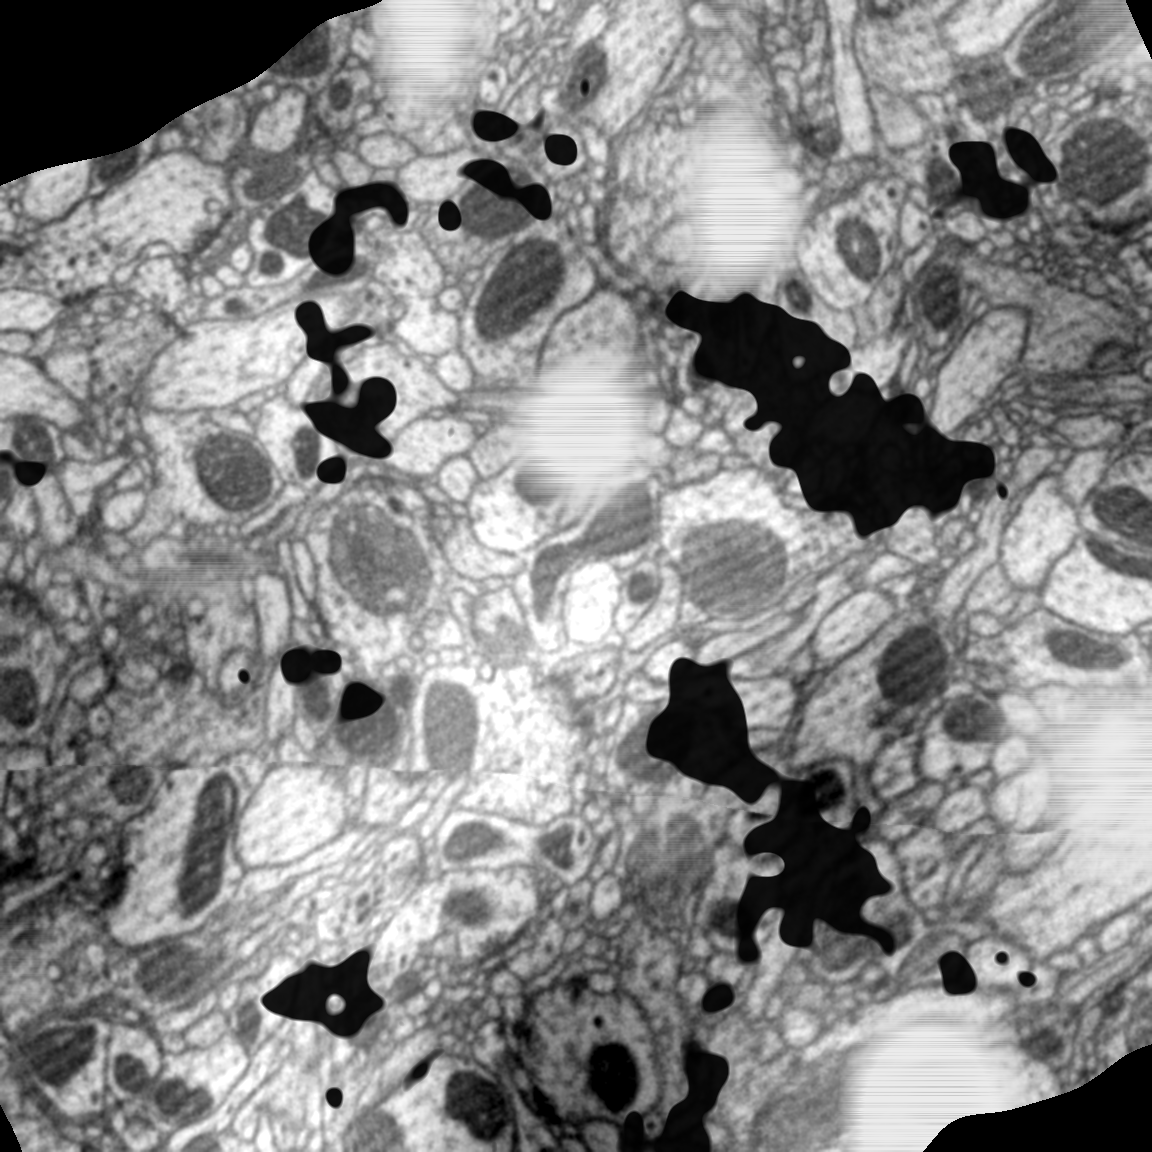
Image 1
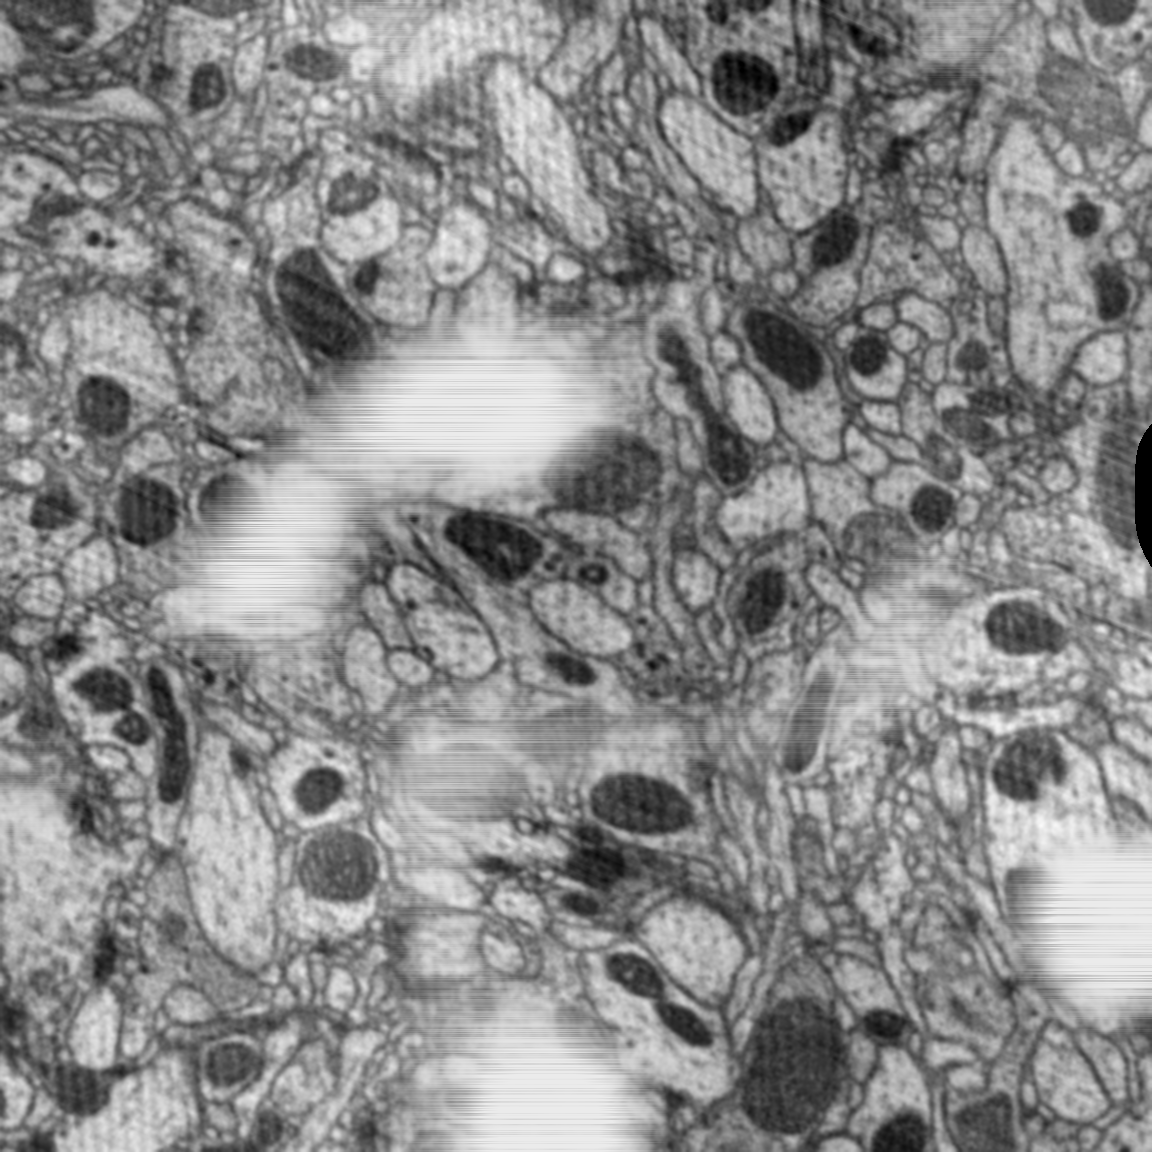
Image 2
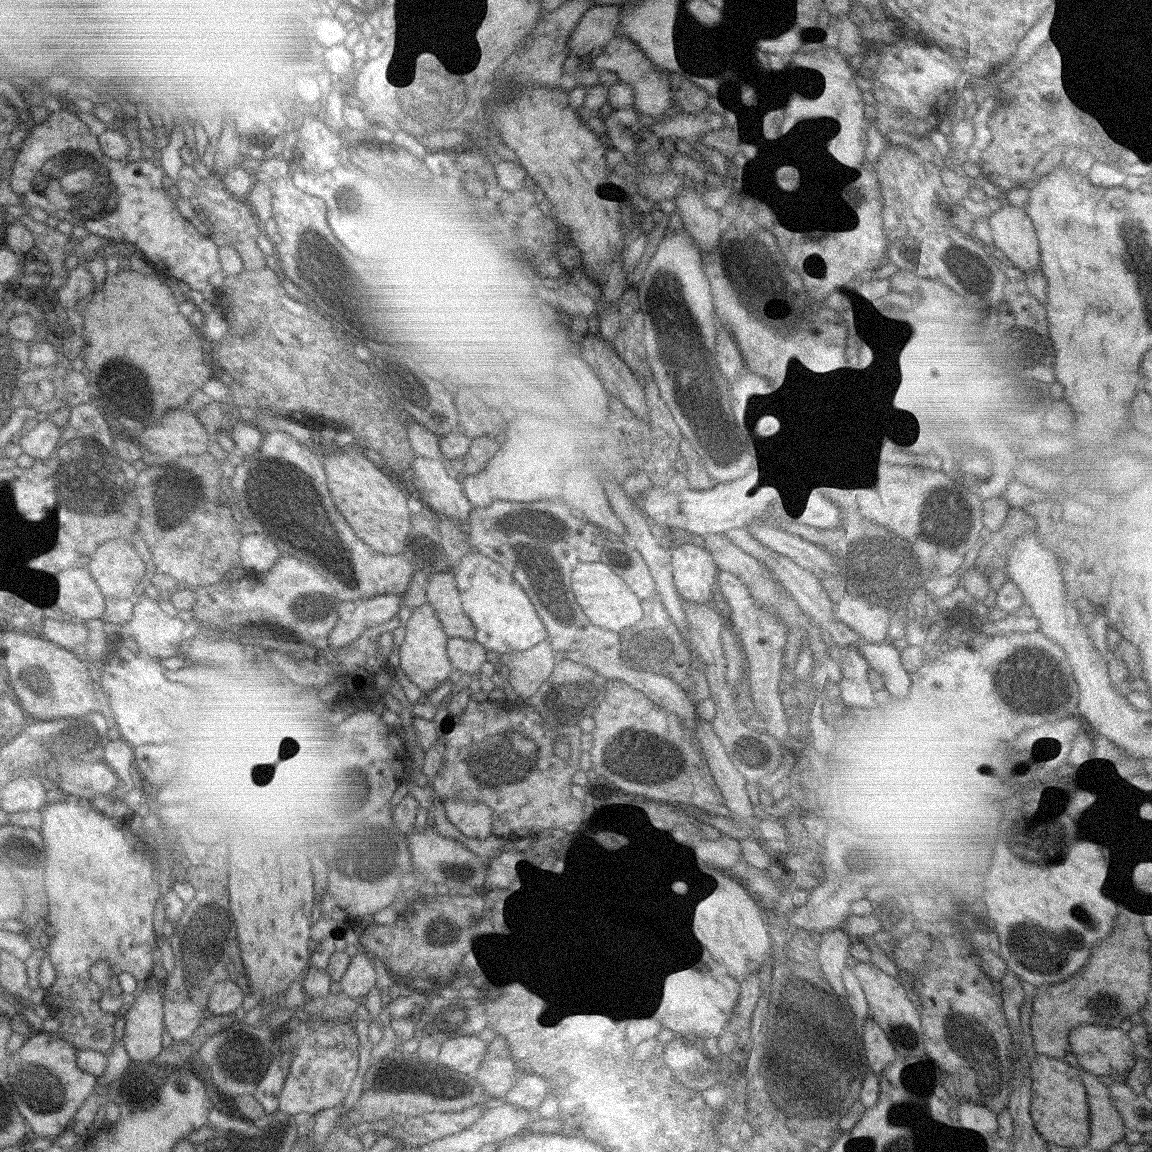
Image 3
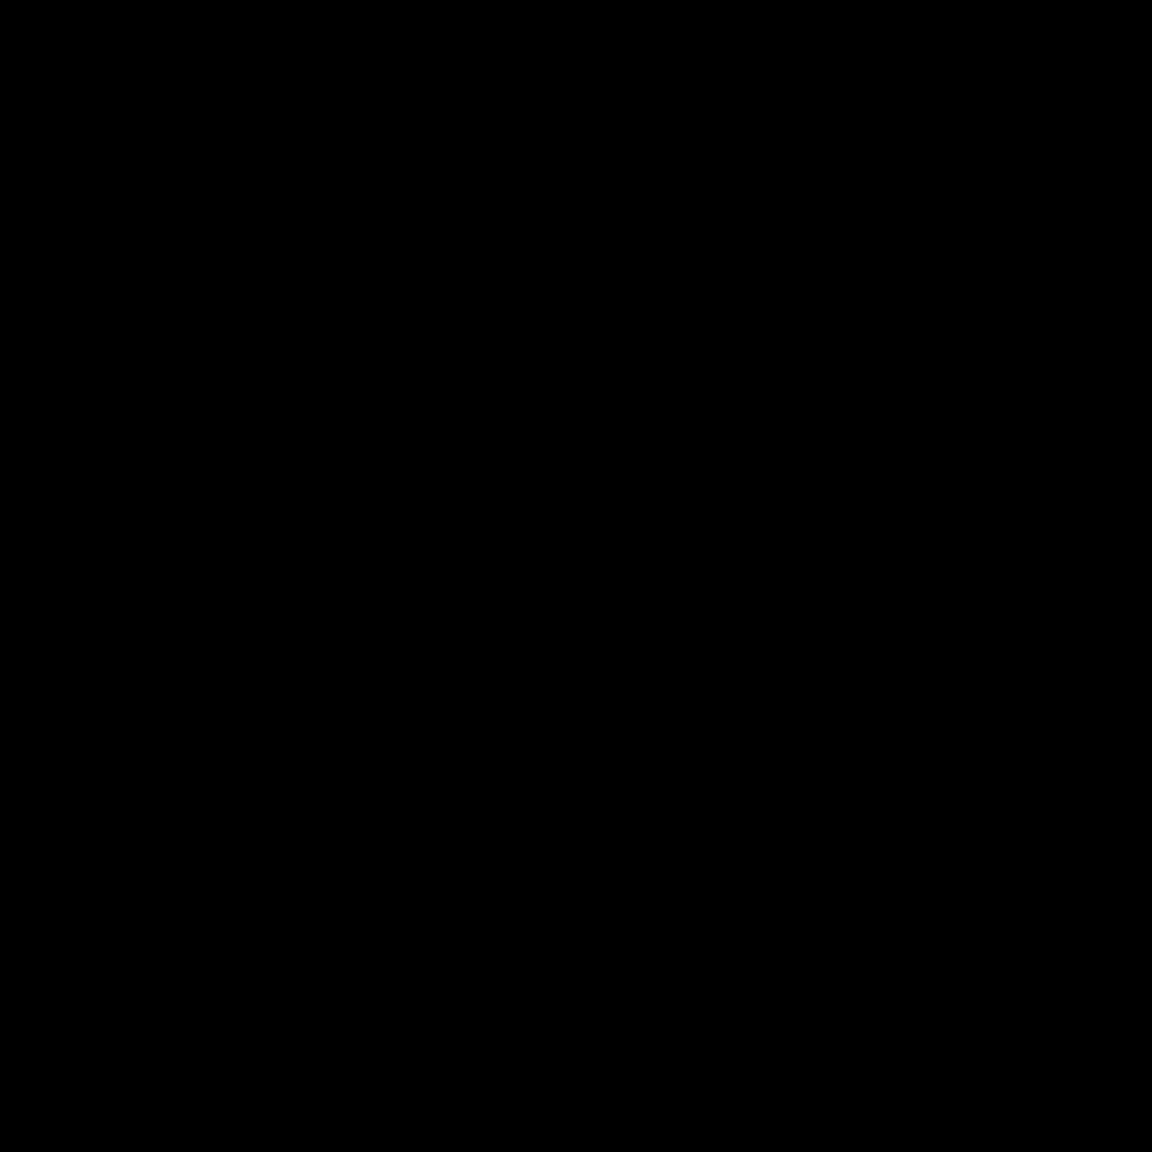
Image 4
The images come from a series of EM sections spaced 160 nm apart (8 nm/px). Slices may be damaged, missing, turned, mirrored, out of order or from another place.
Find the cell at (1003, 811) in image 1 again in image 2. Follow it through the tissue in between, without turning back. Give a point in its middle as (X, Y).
(936, 326)

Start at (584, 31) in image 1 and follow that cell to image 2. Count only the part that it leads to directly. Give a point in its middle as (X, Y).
(53, 347)

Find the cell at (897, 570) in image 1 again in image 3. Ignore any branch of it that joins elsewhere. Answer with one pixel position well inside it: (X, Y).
(707, 226)

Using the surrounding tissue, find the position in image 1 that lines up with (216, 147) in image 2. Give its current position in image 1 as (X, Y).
(831, 80)

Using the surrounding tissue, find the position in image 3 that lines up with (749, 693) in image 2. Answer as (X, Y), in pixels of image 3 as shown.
(746, 662)

